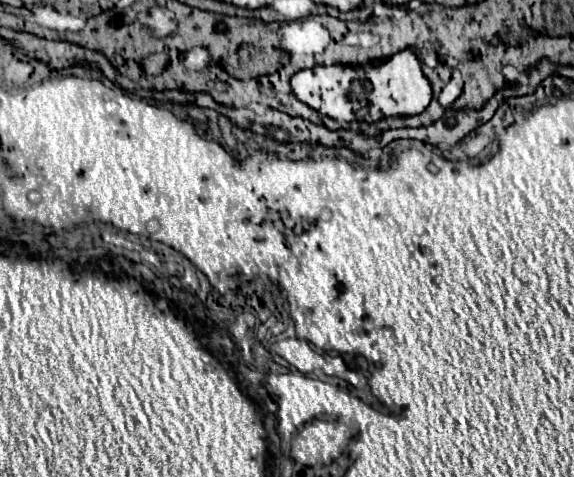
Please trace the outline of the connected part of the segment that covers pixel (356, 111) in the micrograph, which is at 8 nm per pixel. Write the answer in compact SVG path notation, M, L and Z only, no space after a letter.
M412 49L400 51L394 57L386 59L384 63L374 63L368 71L358 71L348 65L332 65L332 67L314 67L300 71L292 77L292 93L298 101L306 103L308 107L316 109L322 115L328 115L336 121L368 121L376 123L384 117L410 117L422 113L432 101L432 87L422 73L420 61Z

